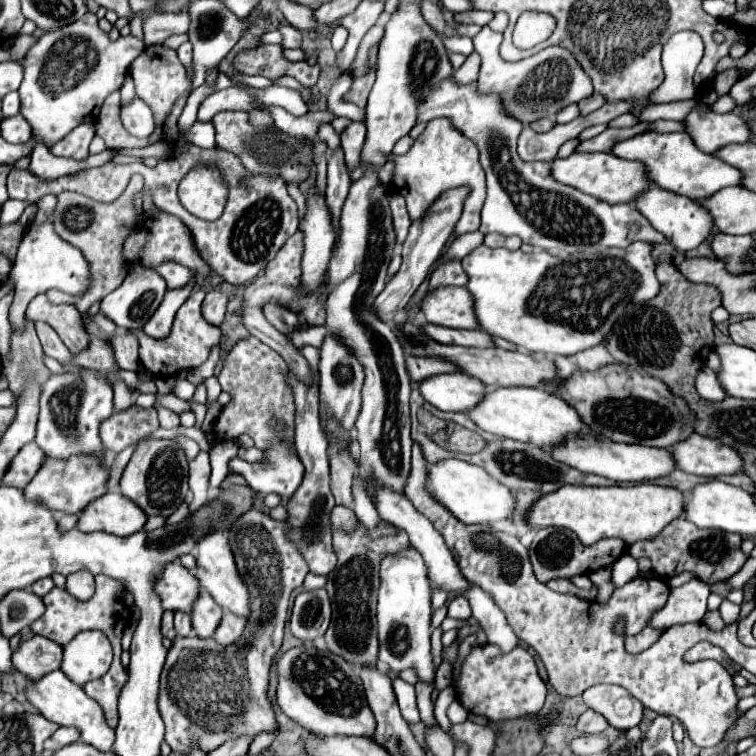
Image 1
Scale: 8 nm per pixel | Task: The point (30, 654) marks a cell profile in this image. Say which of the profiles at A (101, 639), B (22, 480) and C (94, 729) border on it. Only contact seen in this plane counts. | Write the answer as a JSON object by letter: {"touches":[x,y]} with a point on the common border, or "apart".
{"A":{"touches":[62,656]},"B":"apart","C":{"touches":[45,674]}}

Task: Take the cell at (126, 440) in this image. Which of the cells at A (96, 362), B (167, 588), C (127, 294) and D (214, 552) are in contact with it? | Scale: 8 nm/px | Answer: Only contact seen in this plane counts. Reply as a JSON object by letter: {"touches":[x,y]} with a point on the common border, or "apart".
{"A":"apart","B":"apart","C":"apart","D":"apart"}

